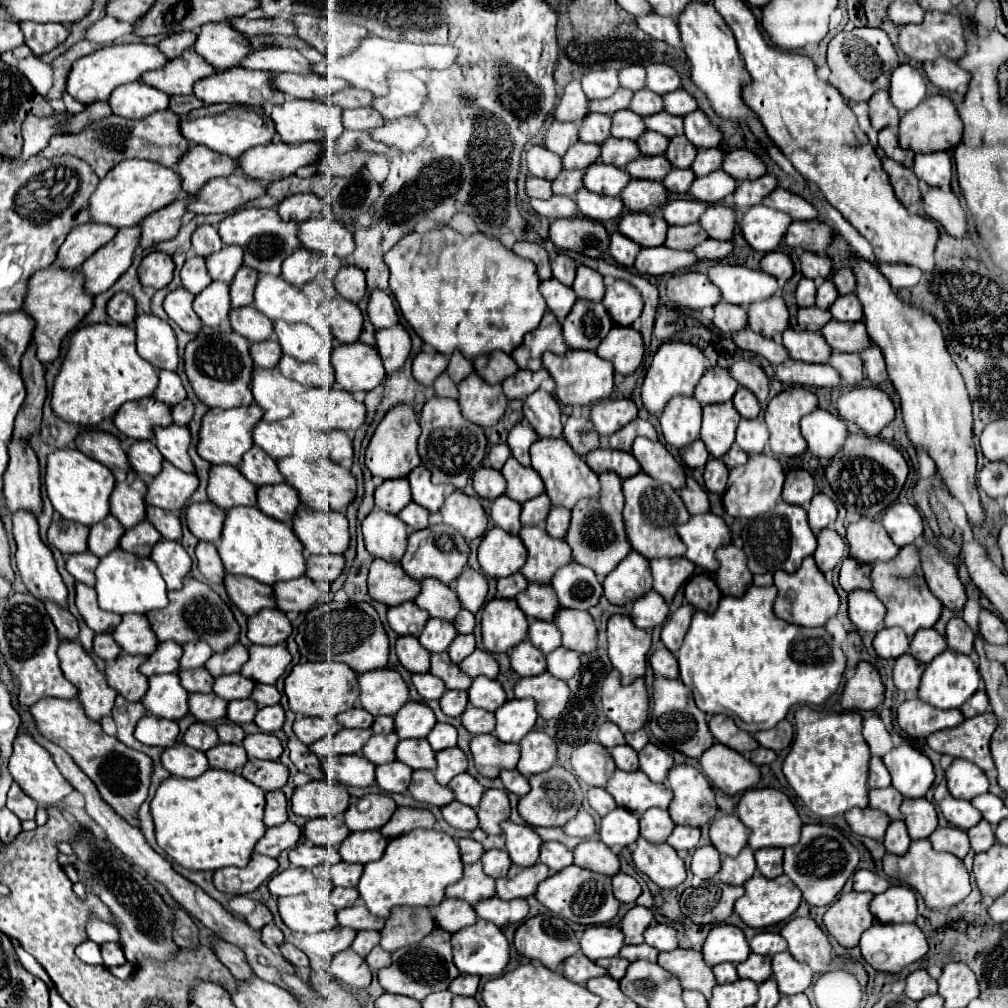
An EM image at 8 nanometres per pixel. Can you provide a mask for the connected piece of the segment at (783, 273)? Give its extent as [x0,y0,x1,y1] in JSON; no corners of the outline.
[761,251,793,279]

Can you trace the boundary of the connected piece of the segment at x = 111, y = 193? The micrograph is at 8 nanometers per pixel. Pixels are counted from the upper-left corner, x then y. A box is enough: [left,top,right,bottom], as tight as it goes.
[89,159,181,227]

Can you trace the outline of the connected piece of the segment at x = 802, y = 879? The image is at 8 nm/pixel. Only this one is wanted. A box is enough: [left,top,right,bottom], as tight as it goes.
[785,825,859,905]

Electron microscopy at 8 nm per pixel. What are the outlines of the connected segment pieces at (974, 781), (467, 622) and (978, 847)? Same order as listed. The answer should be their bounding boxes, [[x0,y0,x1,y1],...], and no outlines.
[[945,759,989,799],[453,609,475,633],[967,821,995,853]]

